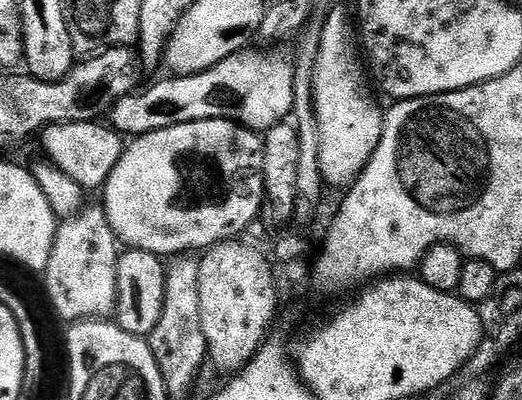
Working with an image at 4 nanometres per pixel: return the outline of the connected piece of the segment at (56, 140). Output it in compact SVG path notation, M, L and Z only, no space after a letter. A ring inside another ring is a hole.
M99 121L49 125L42 130L42 137L42 156L65 171L69 179L77 179L77 183L81 183L81 187L88 191L99 191L106 186L109 175L117 167L125 148L124 138L110 124Z

